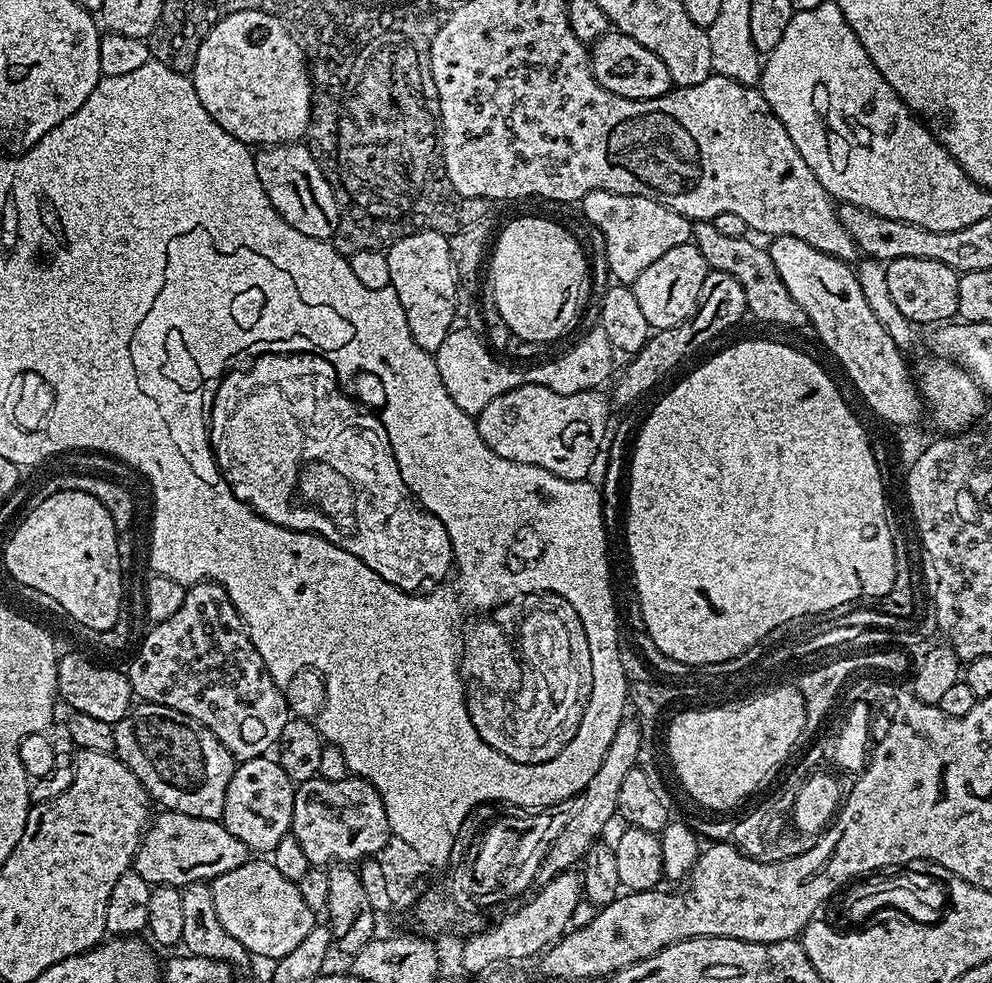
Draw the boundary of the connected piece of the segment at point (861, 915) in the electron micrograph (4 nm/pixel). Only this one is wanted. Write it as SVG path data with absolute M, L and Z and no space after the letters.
M932 867L924 869L924 871L914 869L906 868L901 871L902 874L886 878L870 878L867 879L870 880L868 882L860 880L849 885L843 893L845 896L840 904L843 918L852 923L849 925L858 926L875 917L878 914L876 912L889 910L897 912L899 915L908 916L919 924L936 924L947 909L945 881L940 877L940 873L935 873Z

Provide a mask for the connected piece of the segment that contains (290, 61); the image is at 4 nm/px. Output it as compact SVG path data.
M251 6L241 7L240 11L223 16L213 28L206 34L202 46L198 46L198 58L194 62L191 73L192 85L194 90L198 90L198 98L202 106L206 106L206 114L226 130L234 138L238 138L243 144L249 146L271 146L274 144L294 144L303 141L308 135L308 126L312 123L312 78L308 62L300 59L300 52L297 51L296 45L284 35L284 31L276 21L270 19L269 12L262 12L259 8Z

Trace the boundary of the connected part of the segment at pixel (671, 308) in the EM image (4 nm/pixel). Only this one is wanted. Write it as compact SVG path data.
M689 242L682 246L674 246L658 258L651 266L646 266L642 274L630 285L634 298L638 298L638 306L650 322L652 329L662 329L678 326L696 308L698 294L702 294L702 282L706 282L710 269L706 258L696 248L695 243Z

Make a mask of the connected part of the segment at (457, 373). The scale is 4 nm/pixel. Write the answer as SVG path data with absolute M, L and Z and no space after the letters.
M456 326L434 355L446 394L450 394L459 409L466 410L466 414L475 418L494 398L523 384L541 384L558 394L578 394L599 389L612 372L614 349L610 346L610 338L606 338L606 330L592 326L569 352L562 353L557 360L548 360L537 368L528 368L523 372L520 368L511 368L495 360L468 326Z

